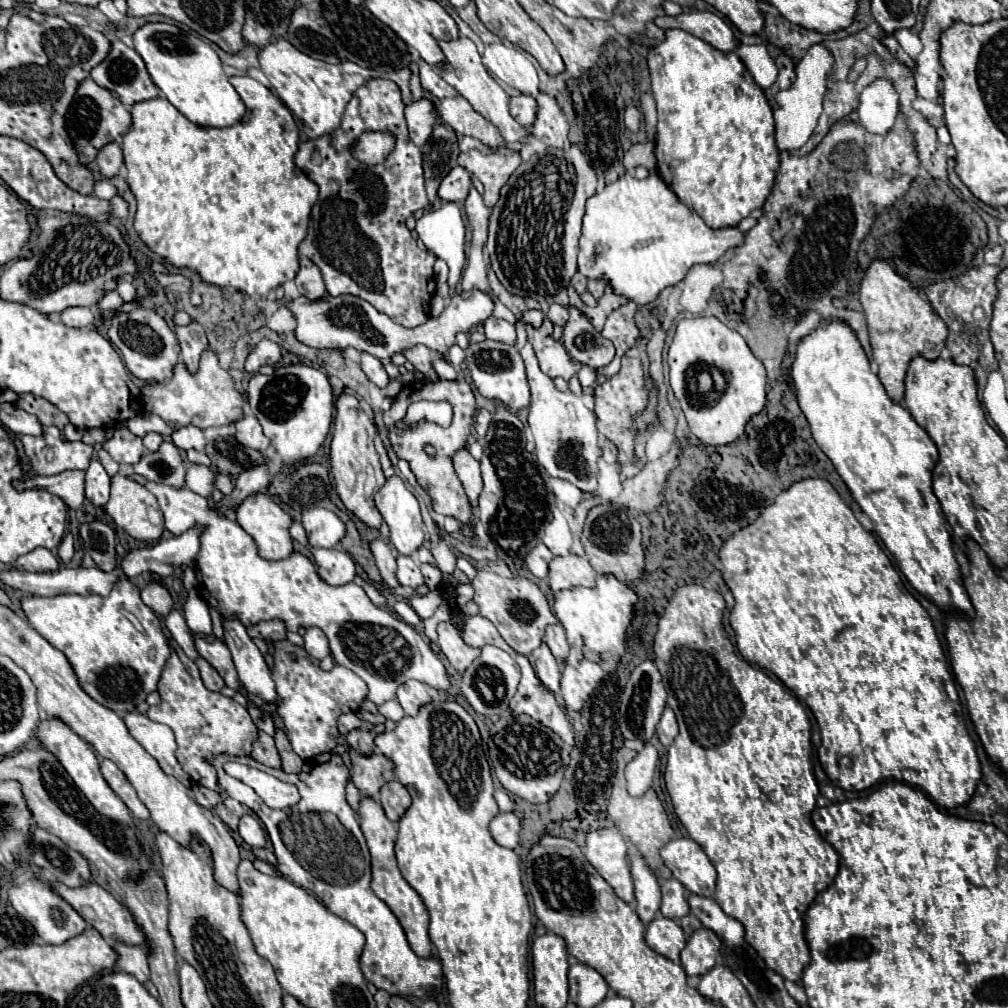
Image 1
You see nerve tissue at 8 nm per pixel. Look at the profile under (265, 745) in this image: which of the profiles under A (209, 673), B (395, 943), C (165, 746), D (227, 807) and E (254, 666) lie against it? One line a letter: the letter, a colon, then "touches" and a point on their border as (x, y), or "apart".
A: apart
B: touches (269, 766)
C: apart
D: apart
E: apart

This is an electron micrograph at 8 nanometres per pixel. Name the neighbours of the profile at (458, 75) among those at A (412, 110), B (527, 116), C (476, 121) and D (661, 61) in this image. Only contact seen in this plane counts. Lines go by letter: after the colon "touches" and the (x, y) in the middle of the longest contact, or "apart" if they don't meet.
A: apart
B: touches (511, 114)
C: touches (484, 117)
D: apart

